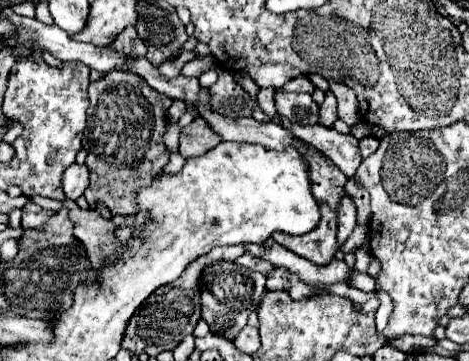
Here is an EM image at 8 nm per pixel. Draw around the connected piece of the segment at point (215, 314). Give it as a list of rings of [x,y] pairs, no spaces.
[[[217,261],[207,265],[201,271],[199,279],[201,287],[201,317],[211,325],[211,331],[217,335],[225,335],[229,339],[239,333],[247,325],[247,317],[253,309],[257,309],[263,293],[265,293],[265,275],[245,269],[233,261]]]

